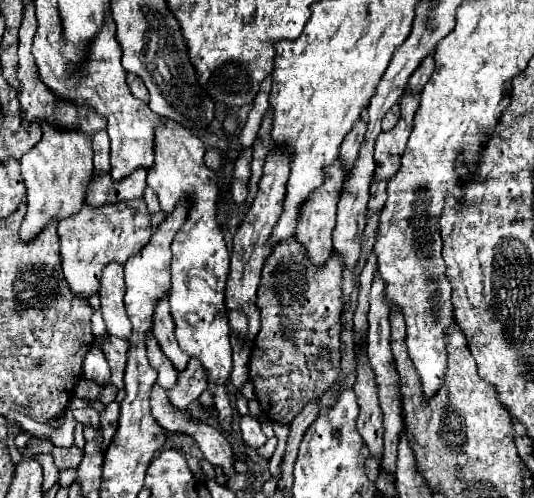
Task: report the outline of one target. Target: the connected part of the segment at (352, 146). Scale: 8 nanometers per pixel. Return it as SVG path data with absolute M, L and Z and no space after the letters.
M360 118L356 120L356 124L352 126L350 134L344 138L342 148L340 148L340 158L344 162L344 168L350 170L350 164L354 164L356 156L358 156L358 148L362 146L364 140L364 132L366 132L366 122Z

